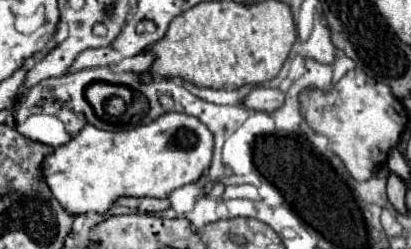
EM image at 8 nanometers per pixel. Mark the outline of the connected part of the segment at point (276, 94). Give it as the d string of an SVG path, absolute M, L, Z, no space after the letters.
M255 87L243 101L241 105L255 109L255 111L275 111L279 105L283 105L283 91L279 89L267 89L267 87Z

